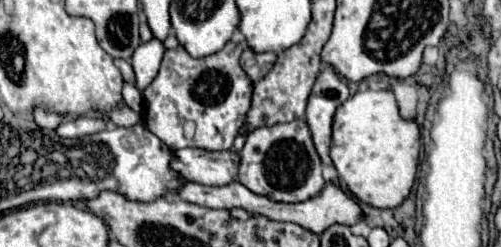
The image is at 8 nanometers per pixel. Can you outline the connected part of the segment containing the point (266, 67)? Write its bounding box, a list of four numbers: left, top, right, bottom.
[241,48,277,82]

